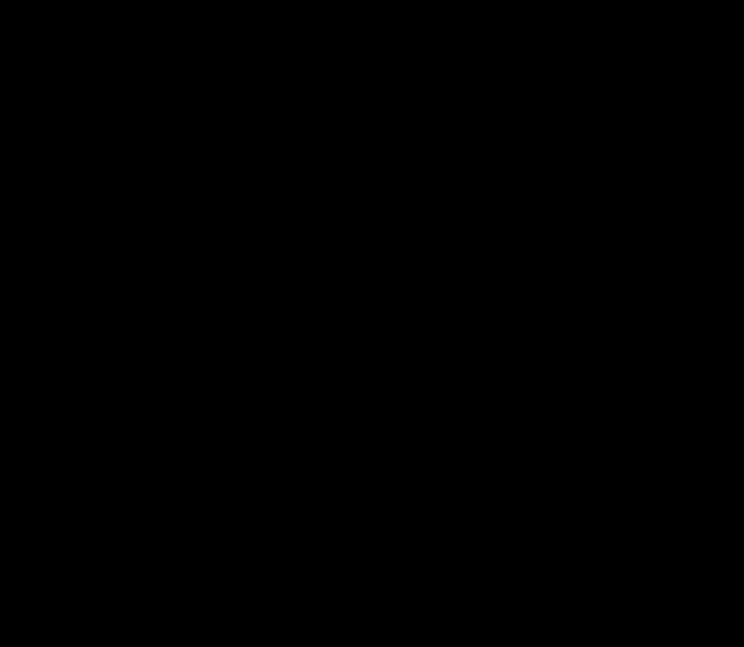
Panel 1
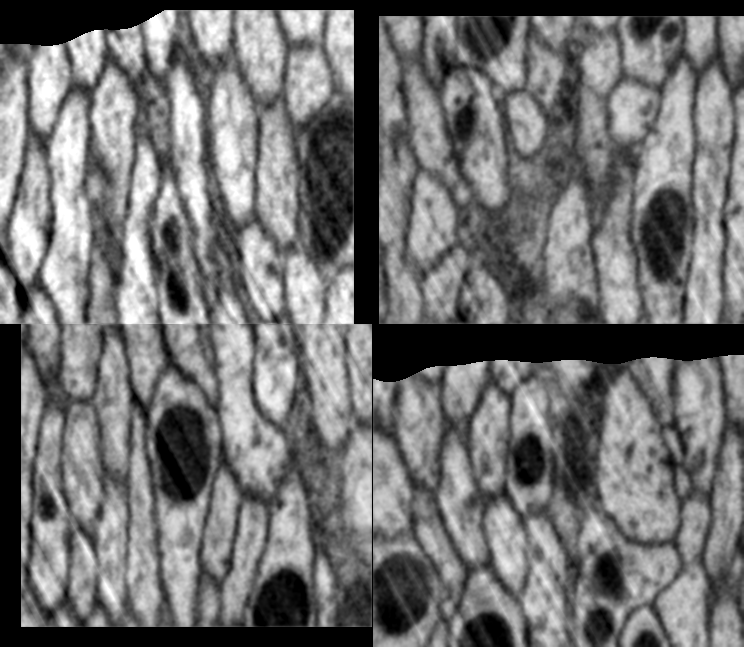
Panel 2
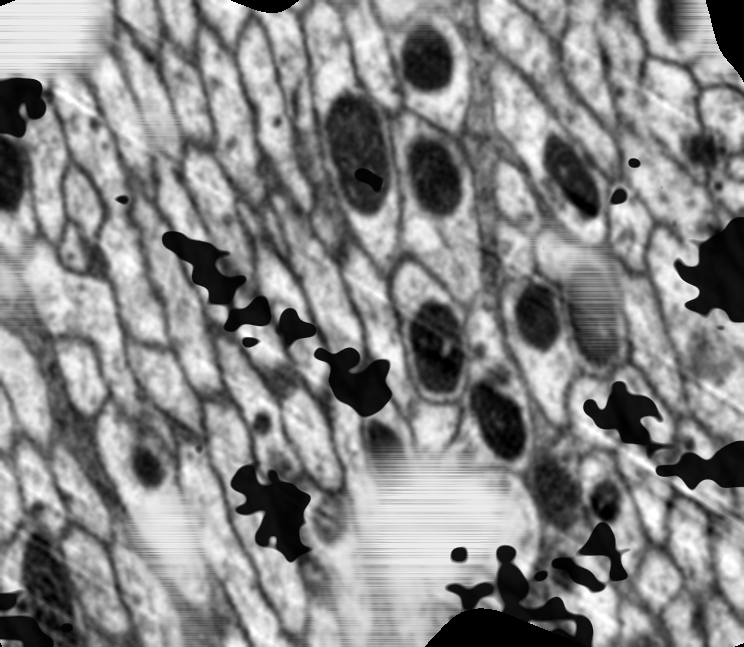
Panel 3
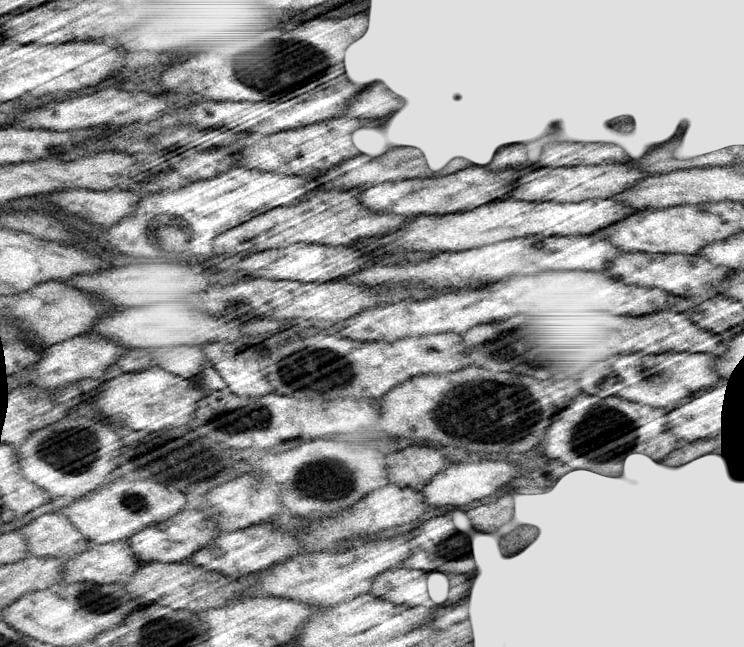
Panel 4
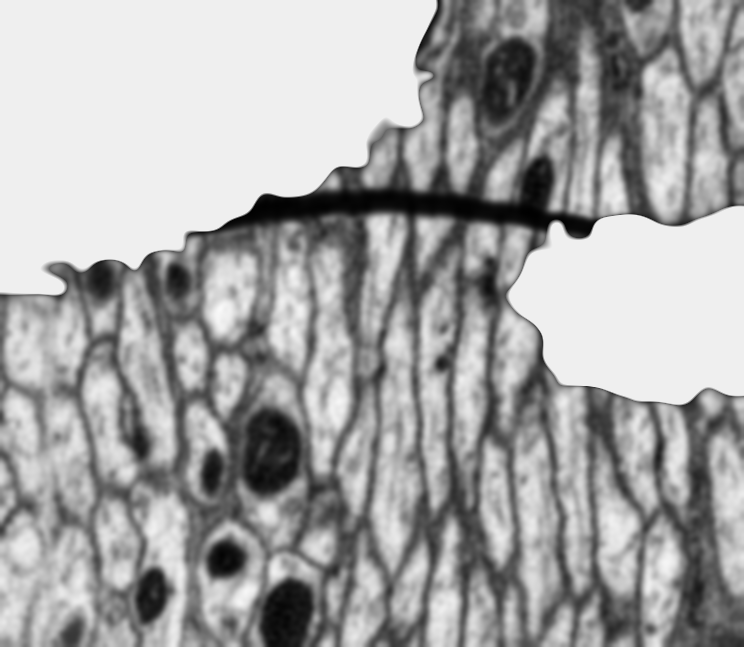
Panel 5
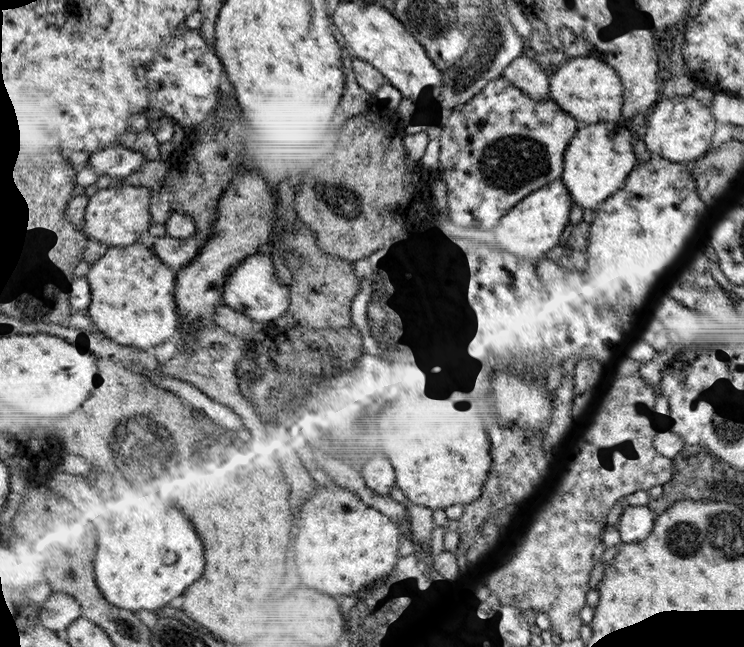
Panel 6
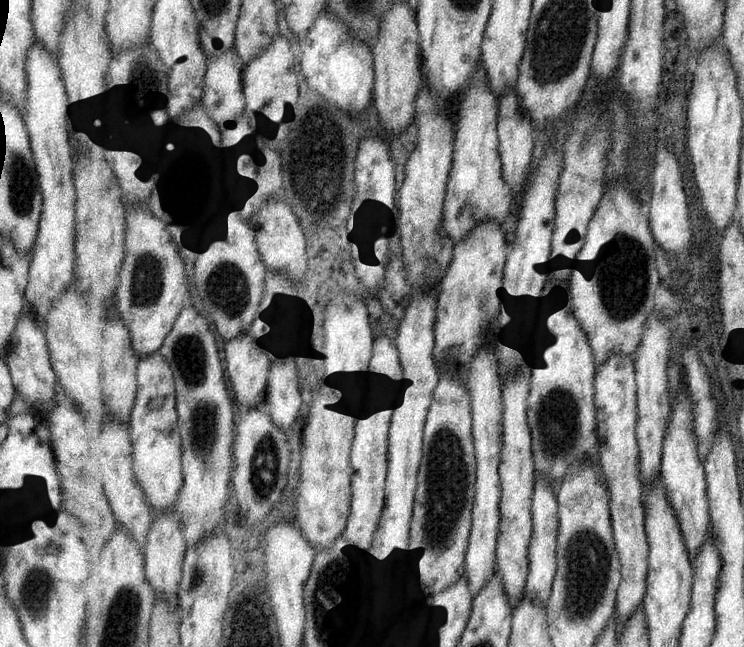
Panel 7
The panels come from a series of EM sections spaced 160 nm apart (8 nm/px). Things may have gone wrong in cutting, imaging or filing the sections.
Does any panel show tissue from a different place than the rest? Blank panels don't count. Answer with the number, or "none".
6

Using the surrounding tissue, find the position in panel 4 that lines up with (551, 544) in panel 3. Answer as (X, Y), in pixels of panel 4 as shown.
(92, 444)

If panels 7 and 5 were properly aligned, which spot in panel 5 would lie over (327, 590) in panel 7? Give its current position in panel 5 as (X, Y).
(280, 617)

